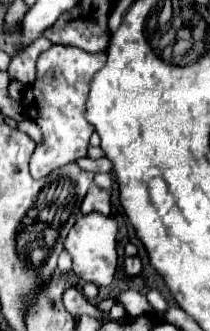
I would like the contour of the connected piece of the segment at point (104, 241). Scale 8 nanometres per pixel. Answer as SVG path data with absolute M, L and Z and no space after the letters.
M89 213L79 215L77 223L71 227L67 239L65 239L65 251L73 259L73 273L81 281L91 281L99 287L107 287L113 283L117 273L117 221L113 217L101 215L101 213Z

